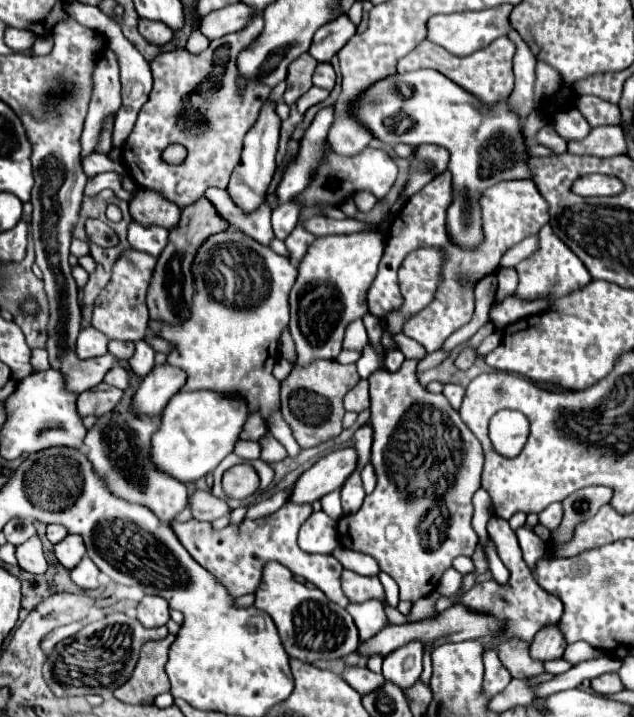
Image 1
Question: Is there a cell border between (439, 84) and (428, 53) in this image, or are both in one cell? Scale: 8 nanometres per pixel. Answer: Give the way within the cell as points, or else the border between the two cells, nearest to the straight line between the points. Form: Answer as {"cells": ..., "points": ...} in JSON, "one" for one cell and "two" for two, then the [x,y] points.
{"cells":"two","points":[[398,72],[405,74],[422,68],[434,69],[446,75],[451,81],[465,89],[465,91],[471,92],[486,106],[490,106]]}

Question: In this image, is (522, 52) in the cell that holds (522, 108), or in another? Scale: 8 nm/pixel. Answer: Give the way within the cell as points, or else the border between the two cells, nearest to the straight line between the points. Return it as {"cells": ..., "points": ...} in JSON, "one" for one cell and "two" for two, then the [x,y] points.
{"cells":"one","points":[[520,80]]}

